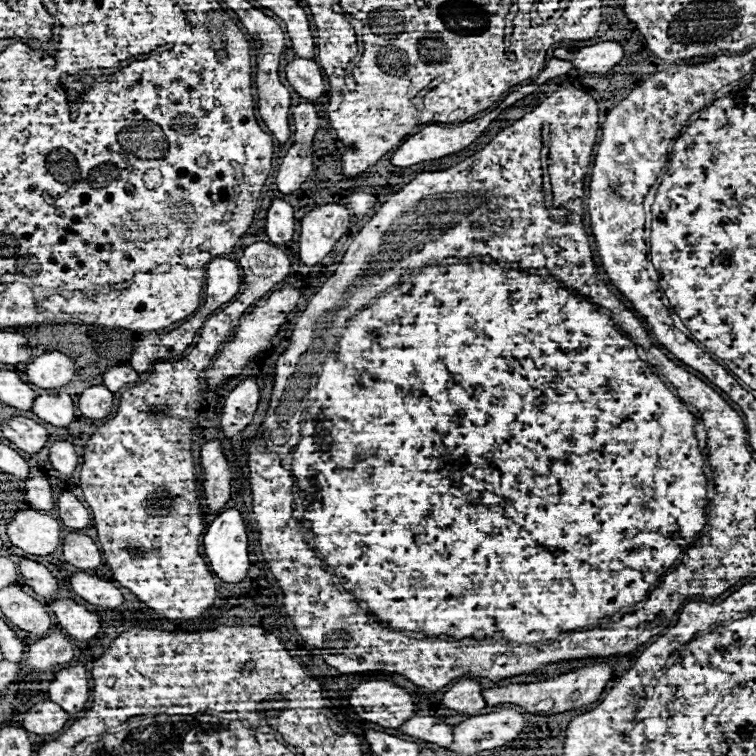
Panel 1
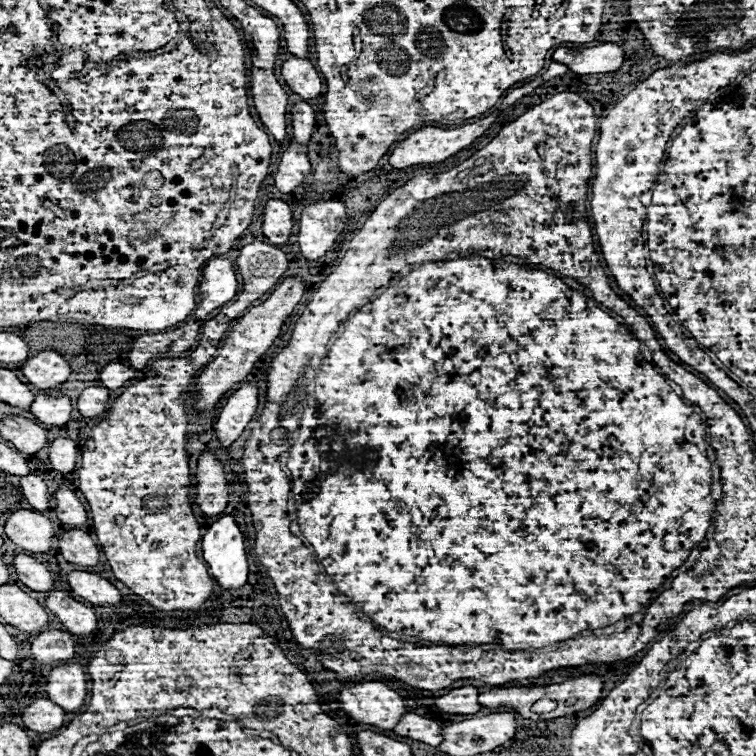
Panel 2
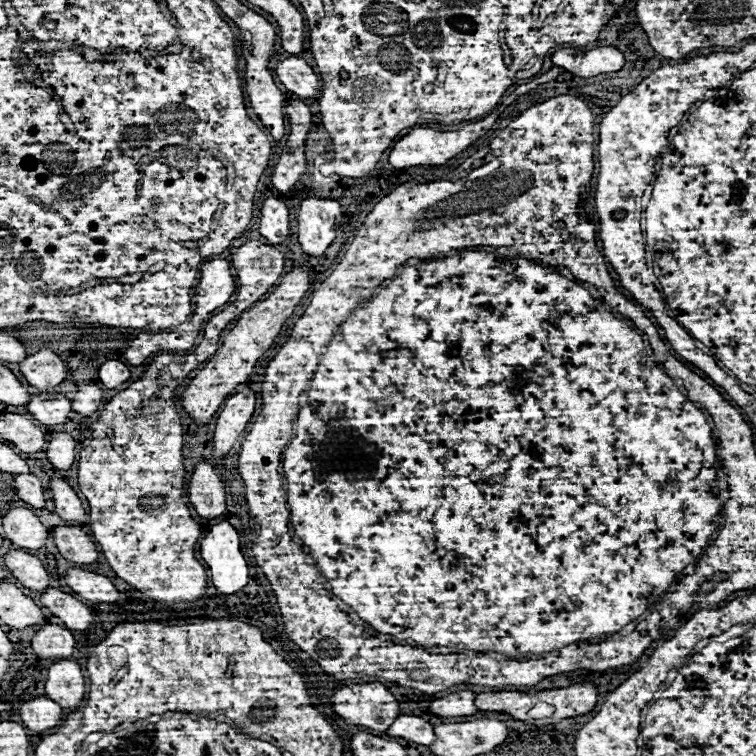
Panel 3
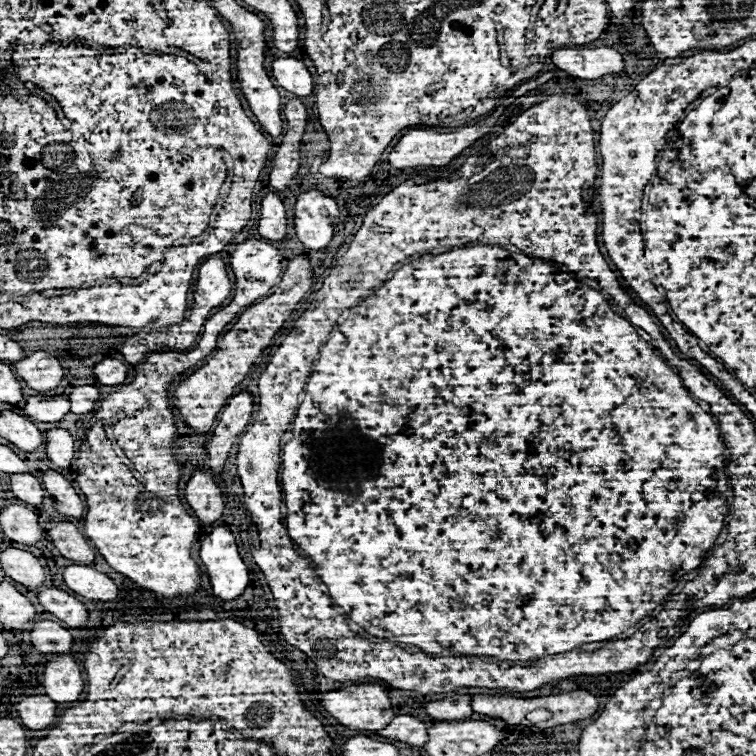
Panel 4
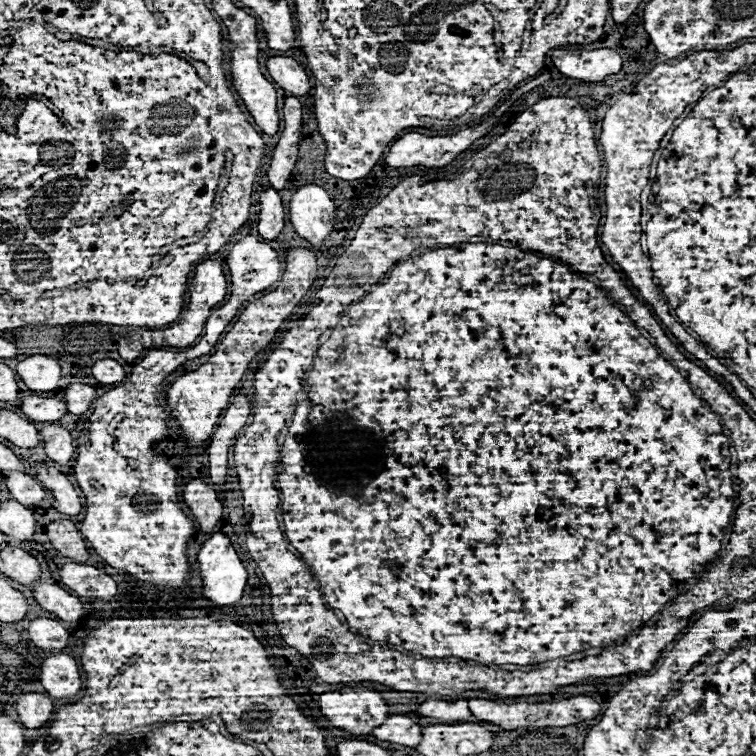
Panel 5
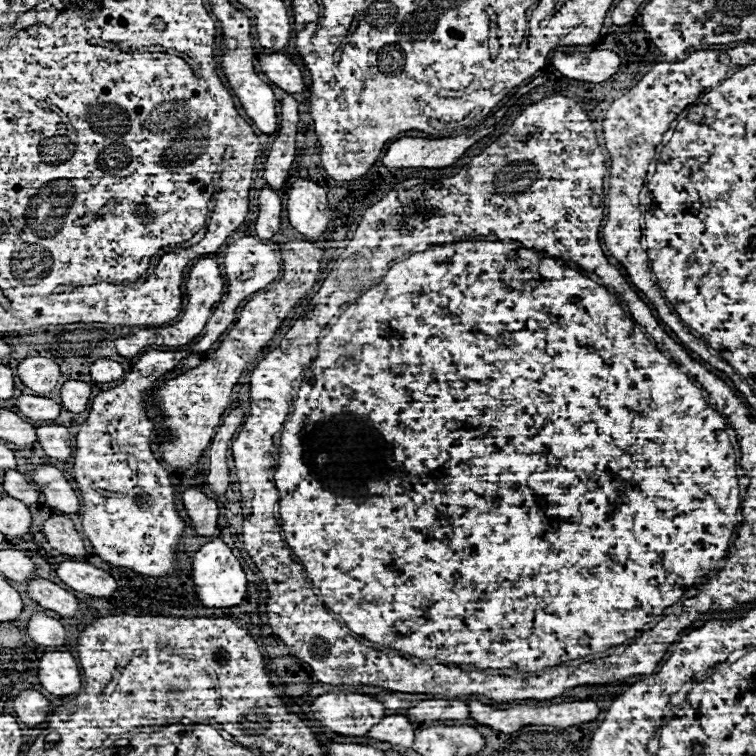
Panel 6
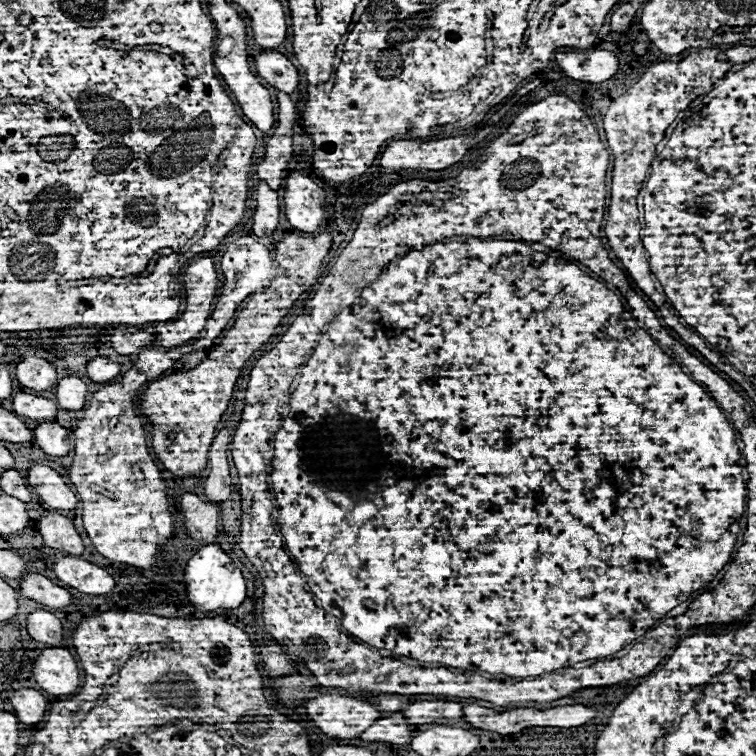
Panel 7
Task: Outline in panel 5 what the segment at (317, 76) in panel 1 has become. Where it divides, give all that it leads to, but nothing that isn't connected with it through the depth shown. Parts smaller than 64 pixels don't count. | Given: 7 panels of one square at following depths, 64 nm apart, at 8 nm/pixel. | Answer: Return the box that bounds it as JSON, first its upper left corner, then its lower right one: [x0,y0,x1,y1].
[266,56,310,96]

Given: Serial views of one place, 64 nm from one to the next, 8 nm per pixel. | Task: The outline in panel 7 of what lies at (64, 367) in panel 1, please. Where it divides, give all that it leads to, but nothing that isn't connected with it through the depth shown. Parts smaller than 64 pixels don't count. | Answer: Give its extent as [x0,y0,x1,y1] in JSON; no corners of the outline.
[16,356,56,392]

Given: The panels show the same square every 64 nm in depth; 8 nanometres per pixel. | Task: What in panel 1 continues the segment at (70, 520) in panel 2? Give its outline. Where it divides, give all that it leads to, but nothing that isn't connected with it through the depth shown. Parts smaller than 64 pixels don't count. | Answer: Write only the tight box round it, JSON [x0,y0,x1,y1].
[58,492,90,530]

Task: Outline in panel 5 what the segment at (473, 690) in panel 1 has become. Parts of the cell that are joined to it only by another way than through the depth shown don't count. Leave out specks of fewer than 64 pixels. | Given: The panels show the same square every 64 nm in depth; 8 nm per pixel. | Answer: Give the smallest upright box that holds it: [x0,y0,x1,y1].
[416,700,470,720]

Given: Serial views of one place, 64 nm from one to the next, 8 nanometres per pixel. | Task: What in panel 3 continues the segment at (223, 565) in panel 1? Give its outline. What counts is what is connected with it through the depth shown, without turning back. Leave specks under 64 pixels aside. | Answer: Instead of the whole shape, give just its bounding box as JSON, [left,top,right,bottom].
[200,522,248,596]

